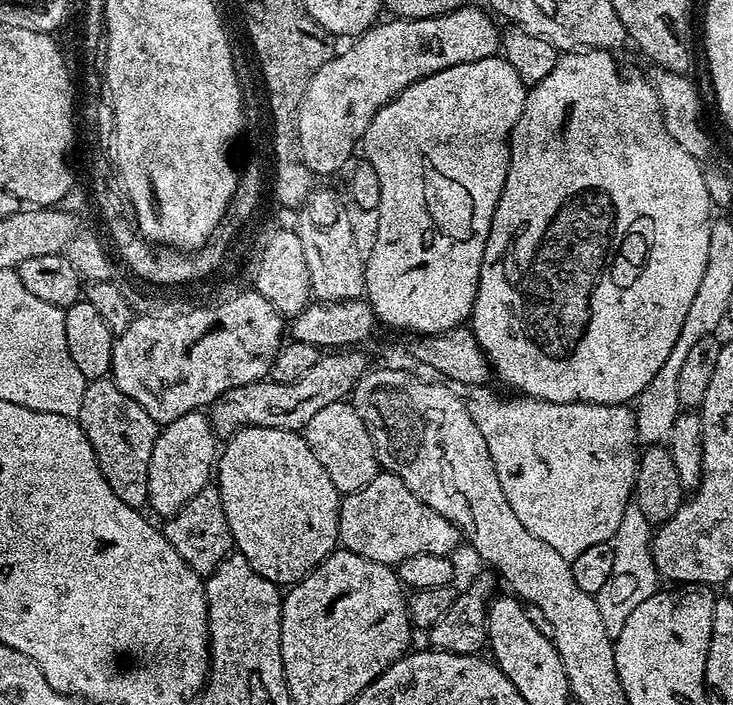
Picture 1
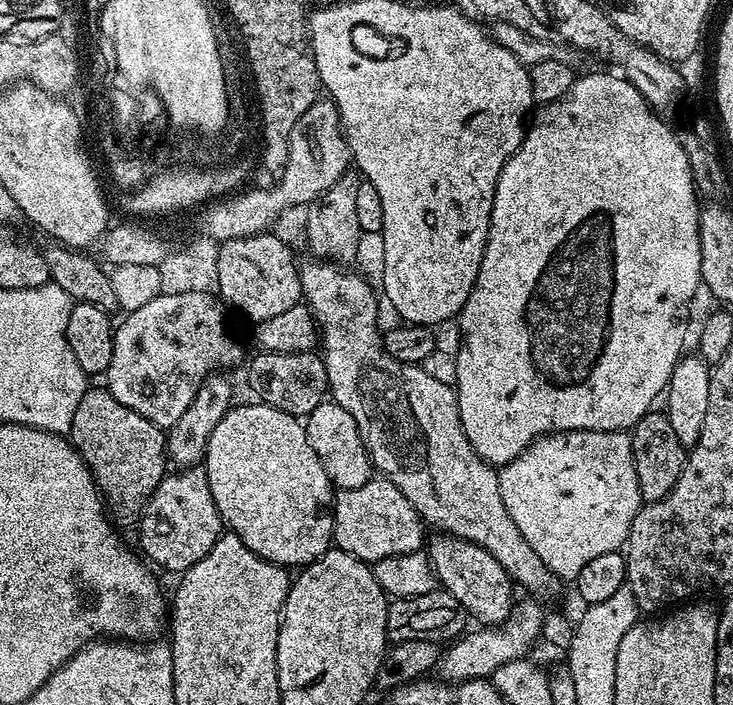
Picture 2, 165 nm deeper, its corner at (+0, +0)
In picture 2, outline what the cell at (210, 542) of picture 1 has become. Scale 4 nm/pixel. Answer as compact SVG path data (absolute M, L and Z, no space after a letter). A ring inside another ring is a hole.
M184 466L176 470L173 476L172 473L165 475L140 515L138 531L139 551L157 569L160 567L168 572L183 574L190 566L194 566L194 562L206 558L222 534L222 521L218 506L214 506L214 494L210 494L210 482L203 467Z

